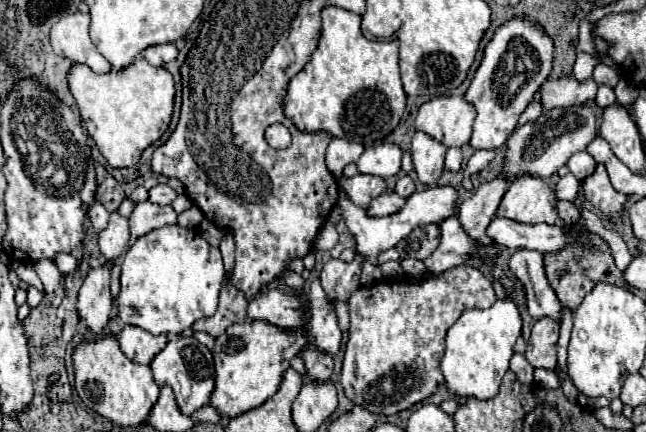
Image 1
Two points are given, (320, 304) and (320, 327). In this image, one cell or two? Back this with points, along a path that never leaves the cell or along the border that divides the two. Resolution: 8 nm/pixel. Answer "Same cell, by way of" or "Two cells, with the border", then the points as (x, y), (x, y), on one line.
Same cell, by way of (319, 314)

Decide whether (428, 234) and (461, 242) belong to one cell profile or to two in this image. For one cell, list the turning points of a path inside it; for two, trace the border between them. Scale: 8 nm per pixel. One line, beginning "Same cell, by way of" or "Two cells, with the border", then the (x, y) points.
Two cells, with the border (424, 262), (424, 260), (428, 259), (435, 252), (435, 249), (437, 249), (437, 247), (439, 246), (441, 238), (441, 228), (439, 227), (439, 224)

